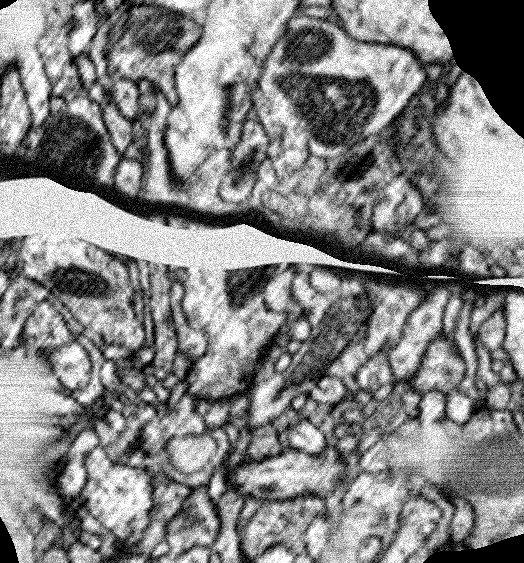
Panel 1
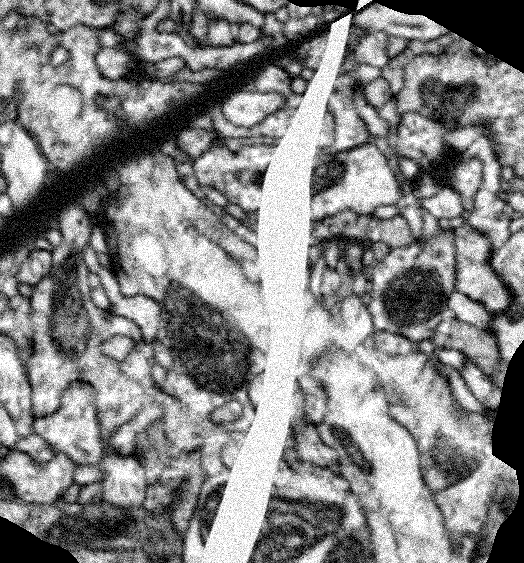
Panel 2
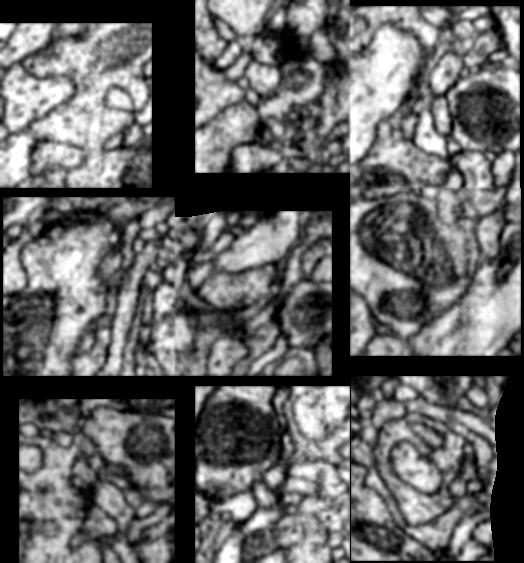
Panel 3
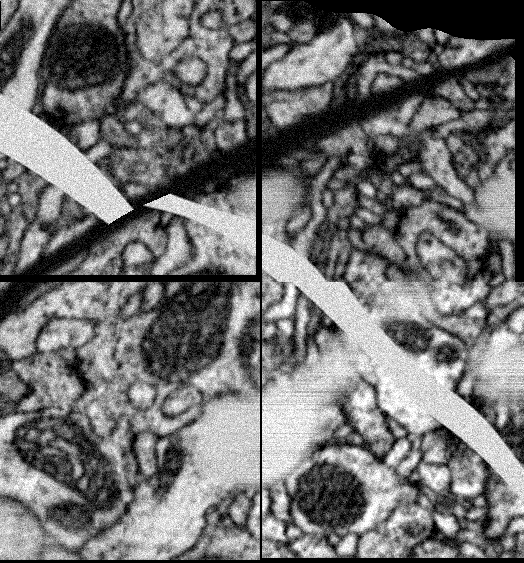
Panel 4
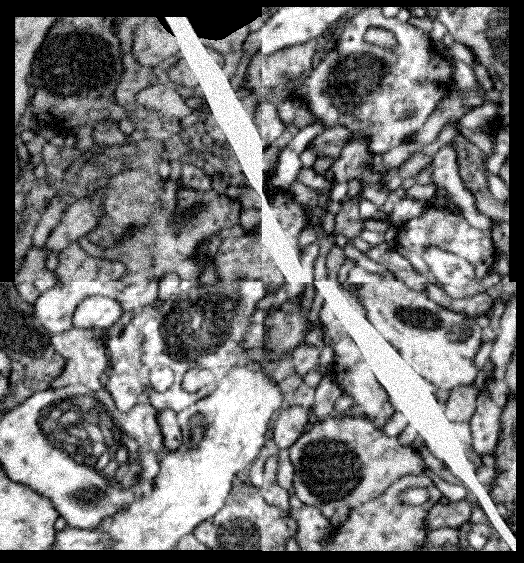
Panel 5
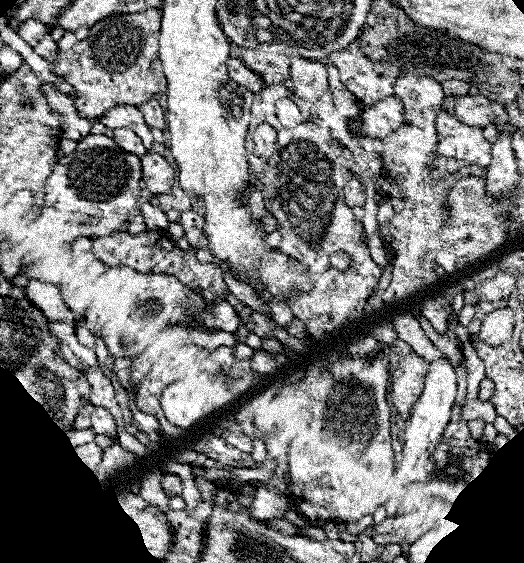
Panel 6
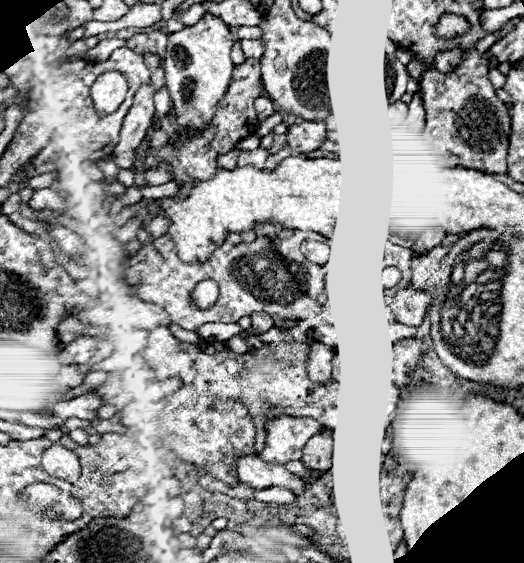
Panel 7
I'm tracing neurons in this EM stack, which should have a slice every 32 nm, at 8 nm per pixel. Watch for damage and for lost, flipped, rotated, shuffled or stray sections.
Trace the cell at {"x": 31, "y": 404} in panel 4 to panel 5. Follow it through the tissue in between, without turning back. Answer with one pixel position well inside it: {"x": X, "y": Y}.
{"x": 85, "y": 351}

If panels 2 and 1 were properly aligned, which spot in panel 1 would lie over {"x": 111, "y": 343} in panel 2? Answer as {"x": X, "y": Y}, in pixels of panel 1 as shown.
{"x": 327, "y": 283}

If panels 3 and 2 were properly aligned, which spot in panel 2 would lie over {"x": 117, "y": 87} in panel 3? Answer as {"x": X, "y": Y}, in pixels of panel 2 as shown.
{"x": 106, "y": 344}

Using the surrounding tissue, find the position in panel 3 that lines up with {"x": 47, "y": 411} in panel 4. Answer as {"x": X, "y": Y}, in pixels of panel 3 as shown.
{"x": 397, "y": 196}

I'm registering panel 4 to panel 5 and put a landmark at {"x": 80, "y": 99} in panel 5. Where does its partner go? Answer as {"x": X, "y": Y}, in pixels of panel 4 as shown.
{"x": 88, "y": 97}

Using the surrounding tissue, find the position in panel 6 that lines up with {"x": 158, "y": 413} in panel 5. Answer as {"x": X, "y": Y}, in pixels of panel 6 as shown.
{"x": 267, "y": 81}

